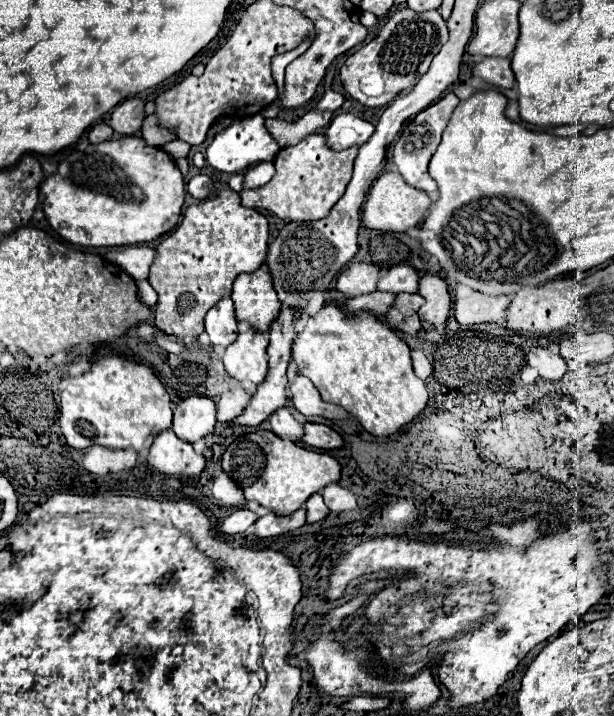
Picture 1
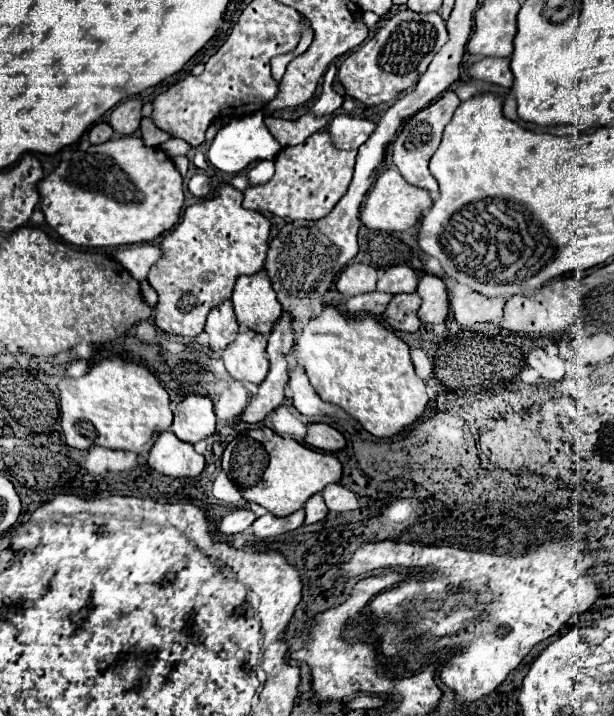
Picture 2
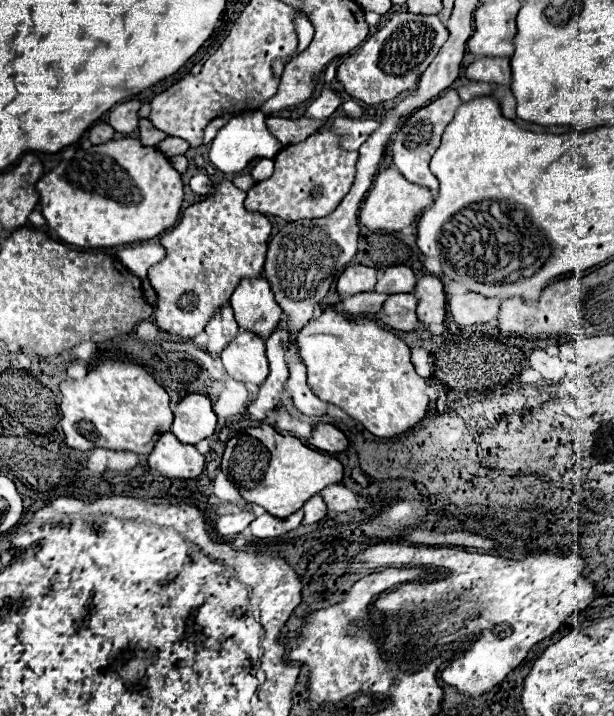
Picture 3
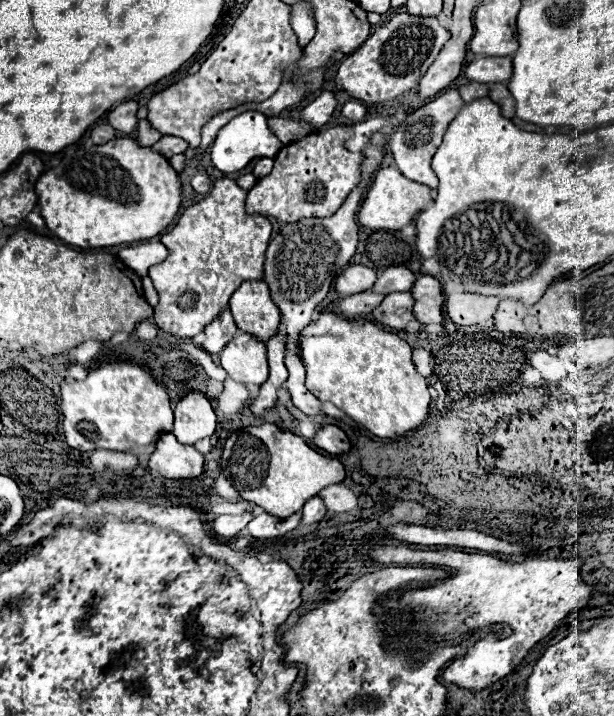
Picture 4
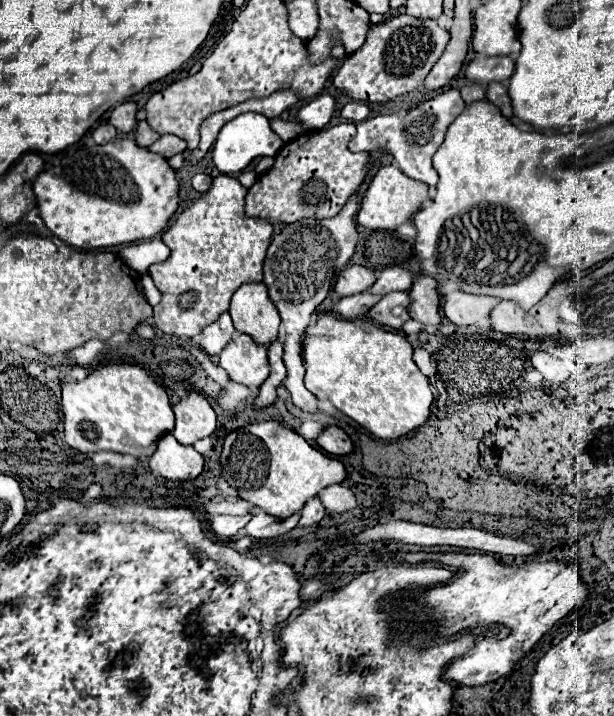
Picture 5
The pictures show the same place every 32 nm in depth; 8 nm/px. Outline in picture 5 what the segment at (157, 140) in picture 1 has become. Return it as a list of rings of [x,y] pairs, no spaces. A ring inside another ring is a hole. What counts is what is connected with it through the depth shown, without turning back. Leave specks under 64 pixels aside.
[[[138,122],[138,126],[136,126],[136,138],[134,138],[138,146],[150,146],[158,138],[160,138],[160,134],[154,132],[146,122]]]

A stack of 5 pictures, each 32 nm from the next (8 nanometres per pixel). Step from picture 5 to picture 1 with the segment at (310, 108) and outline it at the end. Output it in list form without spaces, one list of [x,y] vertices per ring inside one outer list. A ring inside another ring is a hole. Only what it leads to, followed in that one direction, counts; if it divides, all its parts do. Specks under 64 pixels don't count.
[[[326,88],[324,96],[320,98],[320,102],[316,104],[314,110],[318,110],[318,112],[334,112],[334,110],[340,108],[342,104],[344,104],[344,96],[338,94],[338,92],[332,92],[330,88]]]

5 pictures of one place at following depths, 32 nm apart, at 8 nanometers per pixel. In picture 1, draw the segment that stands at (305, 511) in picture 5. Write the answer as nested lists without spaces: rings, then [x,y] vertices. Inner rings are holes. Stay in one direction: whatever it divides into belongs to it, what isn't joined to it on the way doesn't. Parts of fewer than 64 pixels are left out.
[[[312,494],[308,500],[306,500],[306,504],[304,504],[304,508],[306,508],[306,522],[308,524],[314,524],[314,522],[320,522],[320,520],[324,520],[326,516],[328,516],[328,508],[326,508],[326,504],[324,504],[324,500],[322,500],[322,496],[320,494]]]

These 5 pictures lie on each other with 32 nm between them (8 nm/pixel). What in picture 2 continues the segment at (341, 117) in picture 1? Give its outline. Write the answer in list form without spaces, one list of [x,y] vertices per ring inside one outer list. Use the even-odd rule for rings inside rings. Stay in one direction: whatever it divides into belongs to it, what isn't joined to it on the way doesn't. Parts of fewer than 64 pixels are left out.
[[[350,114],[336,116],[330,124],[330,134],[334,138],[336,148],[352,150],[366,142],[377,124],[362,118],[352,118]]]

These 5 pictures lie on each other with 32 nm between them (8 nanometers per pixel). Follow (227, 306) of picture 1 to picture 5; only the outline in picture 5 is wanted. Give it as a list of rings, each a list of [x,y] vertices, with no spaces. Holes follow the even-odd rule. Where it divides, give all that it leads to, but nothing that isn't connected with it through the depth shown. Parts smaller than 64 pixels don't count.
[[[224,312],[214,324],[206,326],[202,330],[202,342],[200,342],[200,348],[208,354],[208,356],[218,356],[220,350],[224,350],[224,346],[232,340],[234,336],[234,326],[232,326],[232,320],[230,320],[230,314]]]

